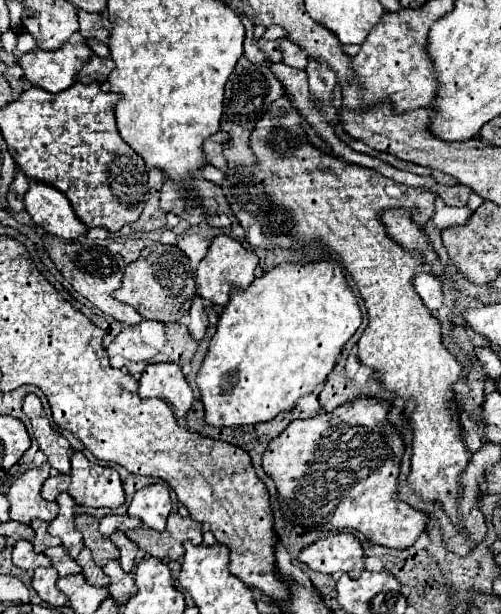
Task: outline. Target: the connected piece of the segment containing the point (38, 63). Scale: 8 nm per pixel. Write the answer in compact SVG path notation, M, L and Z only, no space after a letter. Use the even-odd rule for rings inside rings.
M80 41L76 45L66 43L56 51L30 51L20 55L18 65L24 69L24 77L50 93L60 93L60 89L68 89L76 83L76 73L92 59L92 49Z

